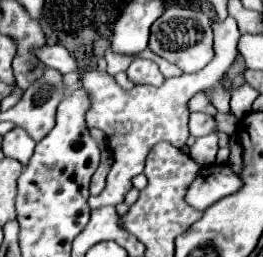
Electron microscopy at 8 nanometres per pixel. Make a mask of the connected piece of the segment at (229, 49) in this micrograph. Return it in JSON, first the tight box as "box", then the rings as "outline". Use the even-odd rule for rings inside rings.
{"box":[35,16,239,208],"outline":[[[227,16],[223,22],[213,24],[215,30],[215,58],[209,66],[205,66],[199,72],[193,74],[181,74],[175,78],[165,78],[165,82],[161,86],[133,86],[131,90],[123,90],[113,76],[109,76],[107,72],[99,72],[97,66],[81,66],[65,46],[61,44],[53,44],[53,46],[43,46],[39,50],[35,50],[35,56],[47,64],[49,68],[59,70],[61,74],[65,72],[79,72],[81,76],[81,84],[89,90],[91,94],[91,110],[87,112],[87,126],[89,128],[99,128],[105,132],[107,140],[109,140],[109,148],[113,152],[113,166],[111,172],[107,176],[107,186],[99,196],[91,196],[89,198],[89,206],[91,208],[101,208],[107,204],[121,204],[125,200],[125,194],[133,188],[131,180],[143,172],[145,168],[145,158],[149,154],[149,150],[161,142],[167,140],[177,148],[183,148],[187,144],[189,138],[189,100],[199,92],[199,90],[207,90],[211,86],[215,86],[221,76],[229,70],[229,66],[233,64],[235,56],[237,56],[237,42],[239,42],[239,30],[237,30],[237,22]]]}

